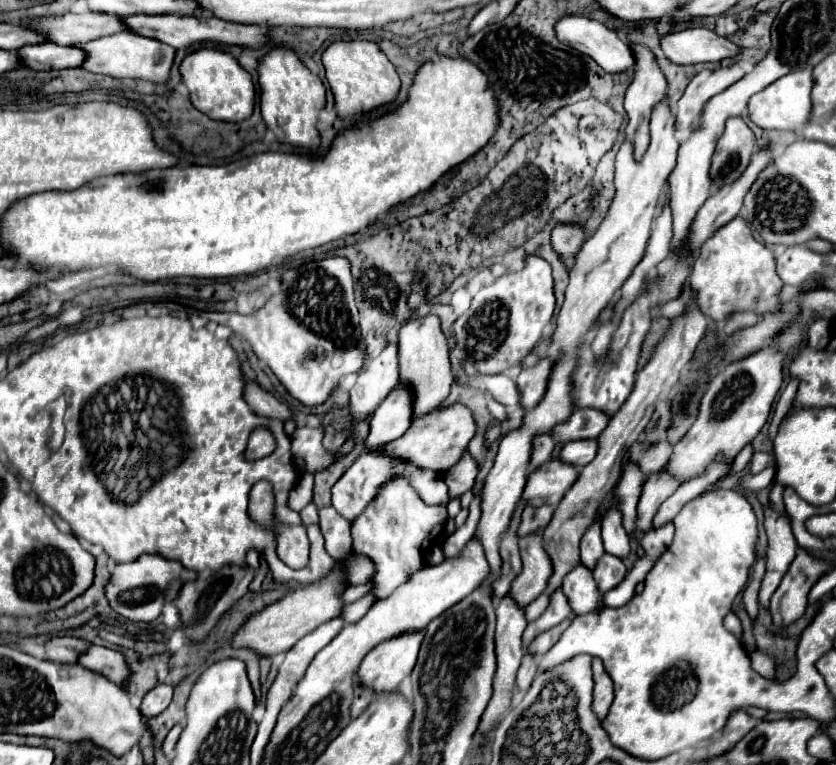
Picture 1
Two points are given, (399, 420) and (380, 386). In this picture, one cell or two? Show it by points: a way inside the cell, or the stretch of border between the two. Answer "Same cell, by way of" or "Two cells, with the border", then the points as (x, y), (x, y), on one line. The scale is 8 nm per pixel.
Two cells, with the border (371, 415), (400, 379)

